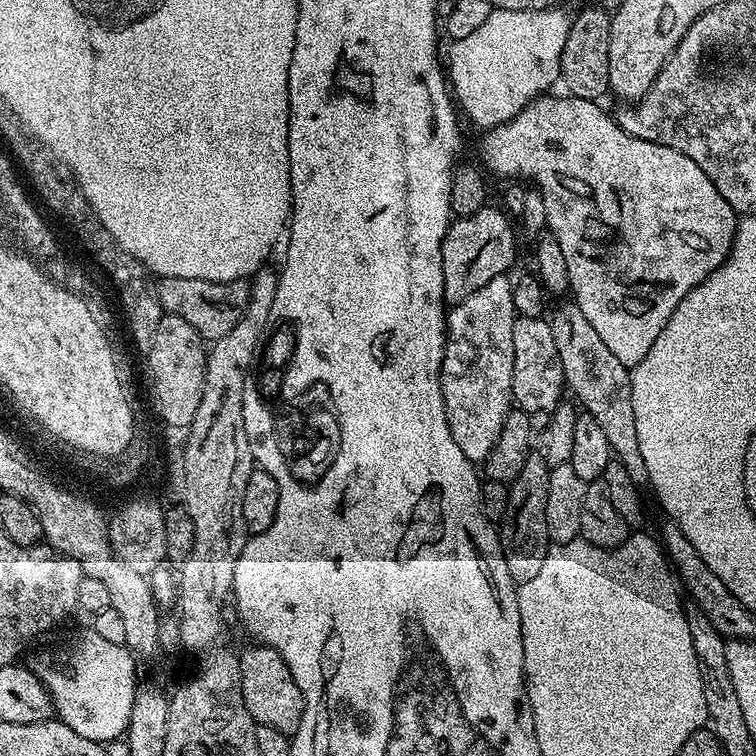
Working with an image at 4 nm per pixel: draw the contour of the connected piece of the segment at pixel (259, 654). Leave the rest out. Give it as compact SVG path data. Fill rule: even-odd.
M265 644L251 647L239 653L242 698L246 710L250 710L250 718L257 724L274 726L274 730L291 738L295 736L302 722L304 713L302 690L298 690L298 682L294 682L290 666L286 666L284 659L273 648L268 648Z

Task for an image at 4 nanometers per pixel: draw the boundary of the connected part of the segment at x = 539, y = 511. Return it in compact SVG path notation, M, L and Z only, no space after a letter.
M529 454L518 470L518 478L508 485L508 505L504 519L499 521L500 548L506 558L506 570L510 570L512 583L519 586L542 570L542 561L550 547L546 530L546 494L550 494L550 469L543 455Z

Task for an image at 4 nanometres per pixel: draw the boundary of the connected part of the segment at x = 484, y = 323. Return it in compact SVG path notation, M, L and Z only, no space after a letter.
M507 275L490 278L486 286L474 290L470 298L451 305L446 312L446 335L444 337L444 357L442 358L442 398L450 434L458 442L458 450L473 462L483 462L494 448L498 434L513 407L512 383L514 382L514 310L512 280Z

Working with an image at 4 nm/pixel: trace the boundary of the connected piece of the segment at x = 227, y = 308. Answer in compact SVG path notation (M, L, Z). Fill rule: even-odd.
M160 278L155 281L154 291L158 302L167 315L177 316L186 322L190 322L190 326L194 326L194 330L198 330L198 334L203 340L215 342L218 338L222 338L222 334L226 334L236 325L238 318L242 318L242 314L246 310L246 302L250 298L249 285L247 279L203 280L202 278Z

